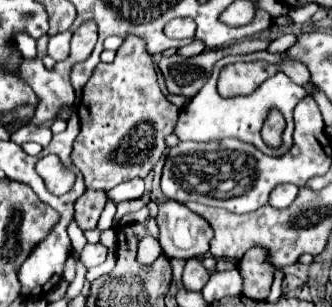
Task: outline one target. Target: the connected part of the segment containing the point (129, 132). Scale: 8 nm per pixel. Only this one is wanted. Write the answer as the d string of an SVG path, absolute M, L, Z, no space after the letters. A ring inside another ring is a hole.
M127 36L115 54L115 60L111 64L99 62L83 88L83 98L79 104L81 132L75 138L71 162L83 172L85 186L91 190L109 190L131 178L145 178L163 156L163 150L167 148L165 138L173 132L177 116L179 108L165 100L165 94L159 88L153 58L145 52L145 40L139 36Z

